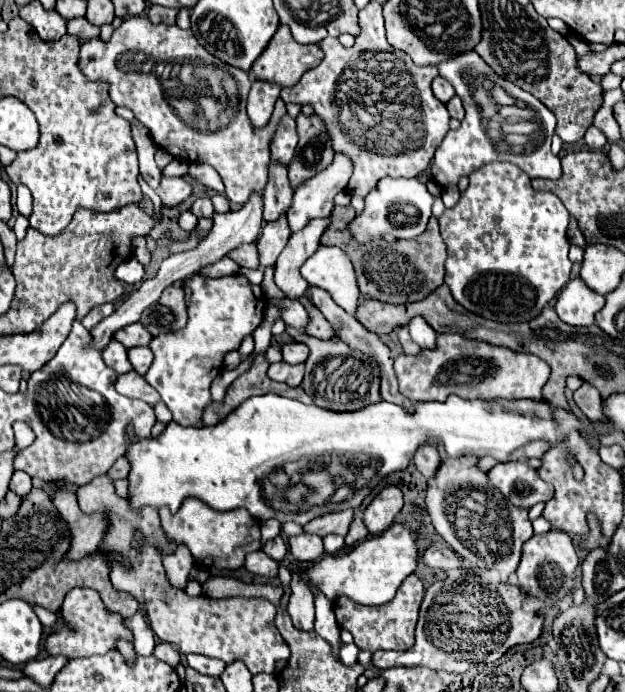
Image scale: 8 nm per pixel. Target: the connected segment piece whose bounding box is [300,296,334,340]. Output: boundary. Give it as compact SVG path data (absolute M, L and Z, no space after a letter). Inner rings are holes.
M306 296L300 298L300 302L302 302L302 304L306 306L306 310L310 312L310 326L306 328L306 334L316 336L316 338L322 338L322 340L334 338L334 328L332 328L330 322L322 316L322 312L320 312L314 304L310 304L310 302L306 300Z

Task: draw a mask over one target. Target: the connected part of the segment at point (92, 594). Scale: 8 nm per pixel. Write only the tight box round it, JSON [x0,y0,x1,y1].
[46,588,134,660]

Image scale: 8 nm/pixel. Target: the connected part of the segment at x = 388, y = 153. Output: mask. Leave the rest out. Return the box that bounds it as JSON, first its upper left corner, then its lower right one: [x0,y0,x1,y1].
[280,2,450,196]

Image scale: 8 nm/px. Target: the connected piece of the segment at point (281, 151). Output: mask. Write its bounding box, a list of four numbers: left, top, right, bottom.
[270,114,298,164]

